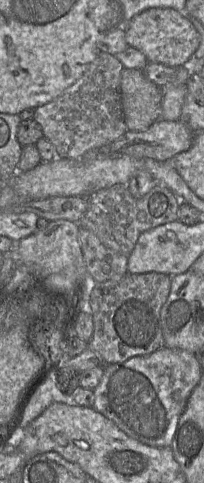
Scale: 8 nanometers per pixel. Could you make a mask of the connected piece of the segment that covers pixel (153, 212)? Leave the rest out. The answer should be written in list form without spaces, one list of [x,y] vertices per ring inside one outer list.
[[[117,184],[95,192],[90,196],[88,209],[78,221],[78,224],[81,228],[88,229],[94,233],[107,248],[129,257],[141,233],[179,219],[180,204],[181,200],[163,185],[157,184],[145,196],[136,199],[128,190],[128,185]]]

